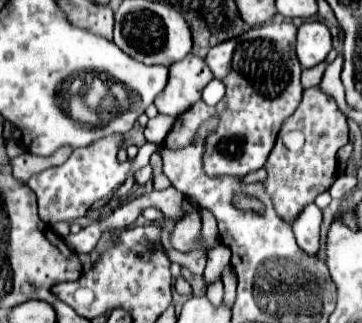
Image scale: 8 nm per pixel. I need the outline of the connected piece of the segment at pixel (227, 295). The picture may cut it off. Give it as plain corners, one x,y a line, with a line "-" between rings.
226,265
226,271
222,271
222,281
224,281
224,301
234,303
236,299
236,279
234,279
234,269

